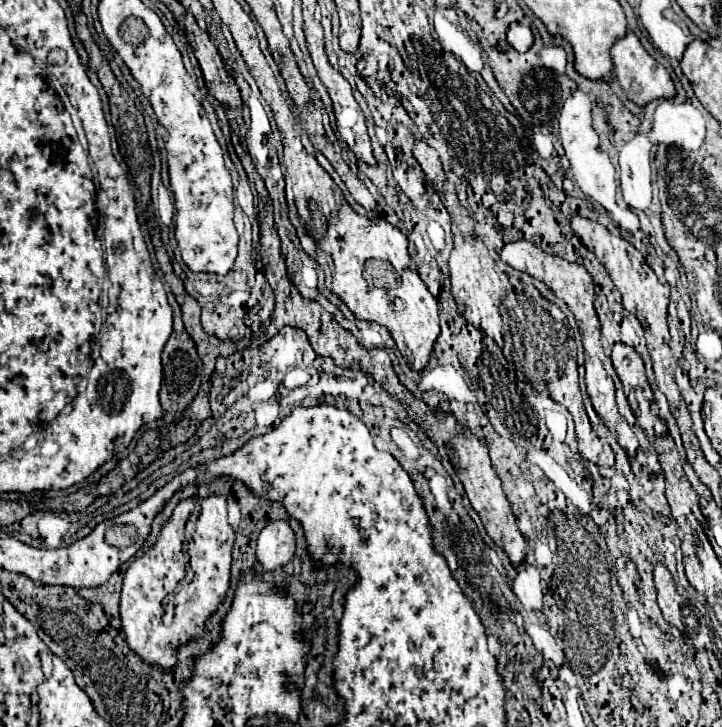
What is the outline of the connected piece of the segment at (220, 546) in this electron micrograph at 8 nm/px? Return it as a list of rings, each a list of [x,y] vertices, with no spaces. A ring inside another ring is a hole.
[[[208,495],[208,497],[188,497],[182,499],[176,507],[168,523],[162,527],[156,543],[136,561],[130,563],[124,573],[122,599],[120,599],[120,615],[124,623],[124,631],[128,637],[128,645],[148,663],[156,663],[164,669],[170,669],[176,663],[174,649],[188,641],[190,637],[200,637],[206,617],[218,609],[222,603],[228,583],[230,583],[230,561],[232,561],[232,545],[234,545],[234,529],[226,521],[226,497]],[[198,511],[196,523],[198,527],[190,541],[190,567],[194,577],[186,581],[184,569],[184,527],[192,515]],[[176,591],[176,623],[162,623],[162,605],[168,595]]]

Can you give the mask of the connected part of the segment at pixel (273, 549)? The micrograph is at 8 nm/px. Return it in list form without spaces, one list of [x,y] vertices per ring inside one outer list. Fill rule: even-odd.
[[[276,519],[262,529],[258,537],[256,555],[264,571],[274,571],[292,559],[294,549],[296,549],[296,535],[290,523],[284,519]]]

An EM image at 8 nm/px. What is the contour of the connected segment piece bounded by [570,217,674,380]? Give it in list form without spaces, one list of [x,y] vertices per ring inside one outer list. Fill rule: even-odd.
[[[574,217],[570,221],[570,227],[580,237],[580,241],[602,261],[602,265],[610,273],[616,289],[622,293],[622,305],[640,319],[640,323],[642,323],[642,327],[646,331],[646,343],[648,343],[648,351],[650,351],[655,380],[656,375],[674,375],[674,367],[668,367],[668,363],[670,363],[668,344],[670,333],[668,325],[666,325],[666,309],[668,309],[670,285],[658,281],[656,273],[646,265],[644,255],[630,241],[626,241],[622,237],[614,237],[598,221],[584,219],[584,217]]]

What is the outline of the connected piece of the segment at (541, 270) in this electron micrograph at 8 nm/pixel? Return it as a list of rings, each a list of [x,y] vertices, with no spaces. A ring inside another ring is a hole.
[[[526,239],[506,243],[504,249],[502,249],[502,261],[508,263],[508,265],[512,265],[518,271],[524,271],[524,273],[528,273],[528,275],[544,281],[556,293],[556,297],[560,297],[570,307],[570,311],[574,313],[578,329],[580,329],[580,335],[582,335],[582,345],[584,345],[586,357],[588,359],[602,357],[600,321],[598,321],[596,311],[594,311],[594,285],[592,285],[590,273],[582,265],[570,263],[570,261],[566,261],[562,257],[556,257],[556,255],[550,255],[550,253],[542,251],[538,245],[526,241]]]

